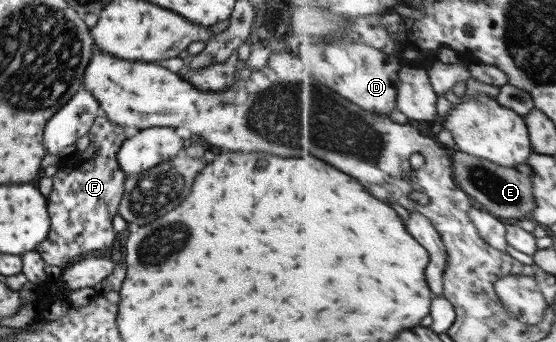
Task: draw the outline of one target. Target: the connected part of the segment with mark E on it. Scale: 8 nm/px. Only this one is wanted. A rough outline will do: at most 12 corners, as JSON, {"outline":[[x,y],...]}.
{"outline":[[452,151],[456,183],[496,217],[537,208],[531,176]]}

